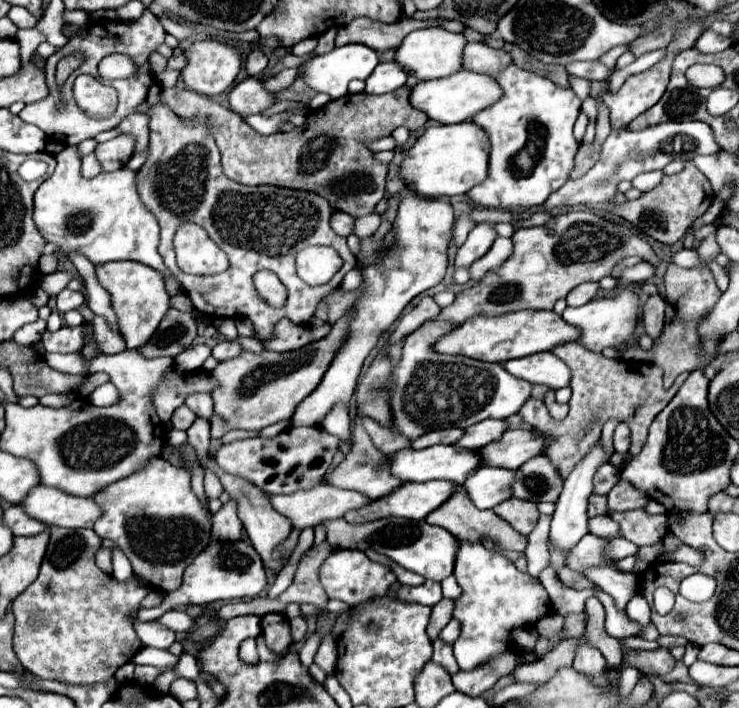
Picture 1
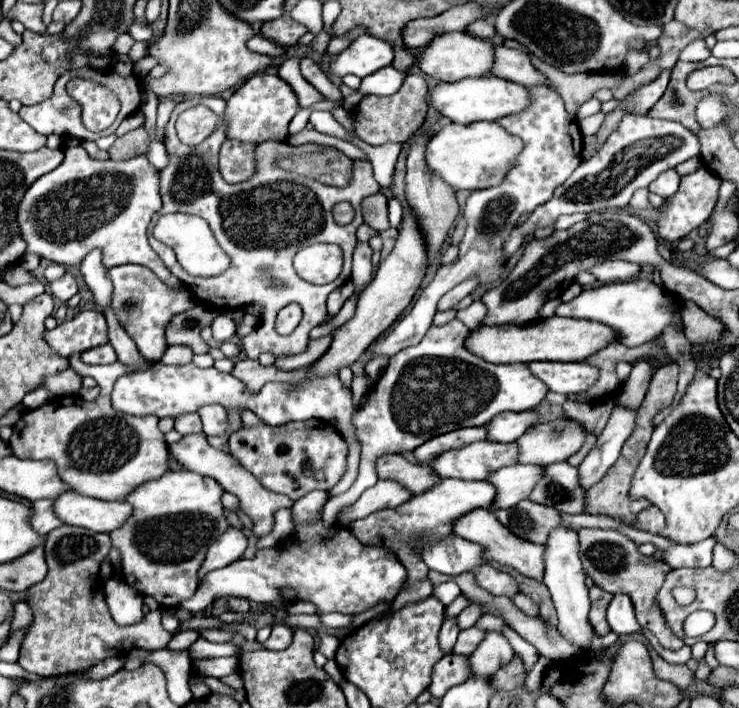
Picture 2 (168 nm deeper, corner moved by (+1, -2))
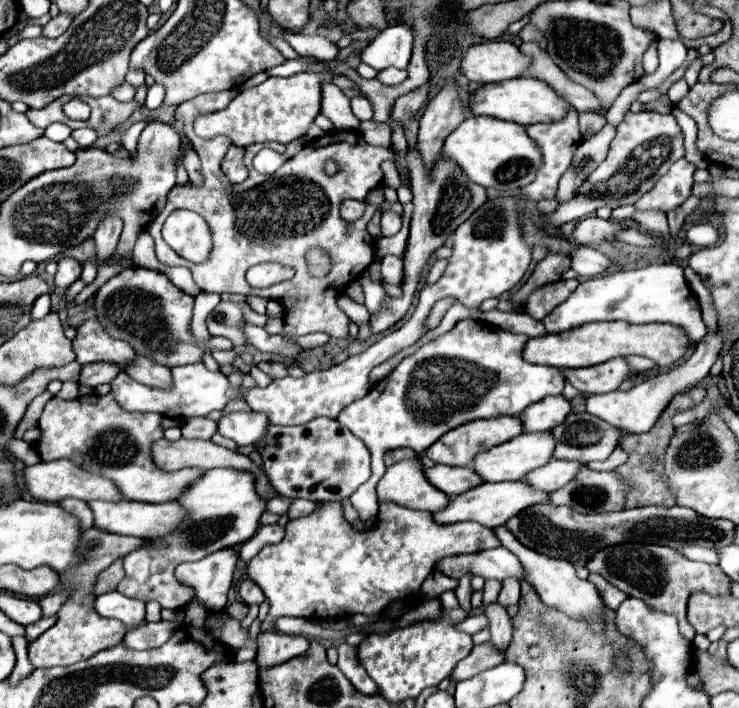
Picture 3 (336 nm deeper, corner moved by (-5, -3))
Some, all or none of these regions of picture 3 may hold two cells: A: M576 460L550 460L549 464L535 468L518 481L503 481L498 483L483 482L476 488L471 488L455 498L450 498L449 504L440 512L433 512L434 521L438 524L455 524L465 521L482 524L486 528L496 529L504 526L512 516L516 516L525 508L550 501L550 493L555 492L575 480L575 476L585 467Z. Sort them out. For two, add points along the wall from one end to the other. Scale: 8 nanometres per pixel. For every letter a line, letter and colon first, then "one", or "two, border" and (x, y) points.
A: two, border (522, 480), (533, 487), (549, 493)

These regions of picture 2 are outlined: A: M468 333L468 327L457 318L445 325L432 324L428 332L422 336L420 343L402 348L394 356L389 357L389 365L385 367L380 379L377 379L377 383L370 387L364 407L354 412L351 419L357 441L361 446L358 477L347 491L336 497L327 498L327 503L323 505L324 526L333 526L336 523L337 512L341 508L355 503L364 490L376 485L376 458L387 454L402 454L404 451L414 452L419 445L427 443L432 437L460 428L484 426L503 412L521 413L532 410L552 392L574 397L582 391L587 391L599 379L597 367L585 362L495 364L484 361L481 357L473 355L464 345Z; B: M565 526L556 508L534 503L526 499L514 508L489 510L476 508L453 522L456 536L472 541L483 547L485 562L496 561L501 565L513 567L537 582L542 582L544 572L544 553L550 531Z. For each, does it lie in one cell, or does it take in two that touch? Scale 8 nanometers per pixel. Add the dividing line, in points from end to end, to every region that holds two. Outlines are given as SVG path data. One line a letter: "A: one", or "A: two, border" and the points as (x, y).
A: two, border (527, 364), (528, 369), (550, 392)
B: two, border (494, 511), (495, 516), (513, 533), (531, 542), (543, 545)

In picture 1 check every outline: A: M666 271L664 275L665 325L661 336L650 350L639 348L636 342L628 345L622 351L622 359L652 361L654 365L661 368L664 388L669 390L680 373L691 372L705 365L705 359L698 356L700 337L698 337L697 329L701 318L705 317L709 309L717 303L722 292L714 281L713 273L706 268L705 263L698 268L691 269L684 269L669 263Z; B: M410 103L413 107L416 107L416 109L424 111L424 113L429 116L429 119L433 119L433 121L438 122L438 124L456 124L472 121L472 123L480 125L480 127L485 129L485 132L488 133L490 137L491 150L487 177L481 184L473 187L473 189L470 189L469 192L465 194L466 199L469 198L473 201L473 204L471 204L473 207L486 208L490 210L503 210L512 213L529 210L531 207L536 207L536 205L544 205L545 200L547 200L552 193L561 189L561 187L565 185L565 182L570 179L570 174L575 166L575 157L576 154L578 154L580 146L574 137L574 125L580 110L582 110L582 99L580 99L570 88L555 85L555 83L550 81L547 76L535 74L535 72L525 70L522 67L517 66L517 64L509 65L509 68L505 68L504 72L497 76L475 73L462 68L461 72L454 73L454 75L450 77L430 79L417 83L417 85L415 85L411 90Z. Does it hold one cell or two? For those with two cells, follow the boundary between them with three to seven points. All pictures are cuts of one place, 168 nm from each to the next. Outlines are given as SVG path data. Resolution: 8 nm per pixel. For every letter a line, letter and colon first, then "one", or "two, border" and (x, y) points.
A: one
B: two, border (494, 76), (496, 82), (503, 89), (503, 95), (496, 103), (480, 110), (472, 120)

